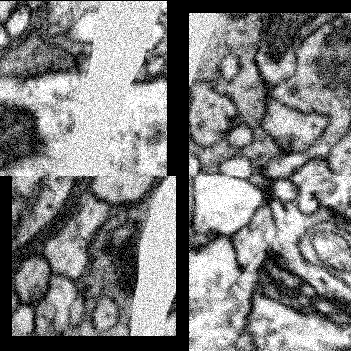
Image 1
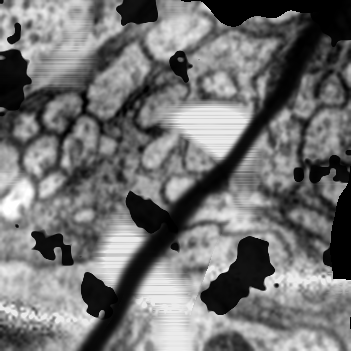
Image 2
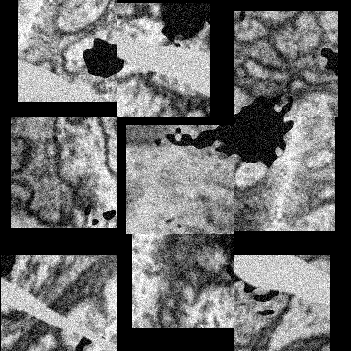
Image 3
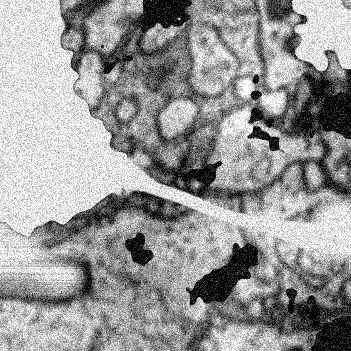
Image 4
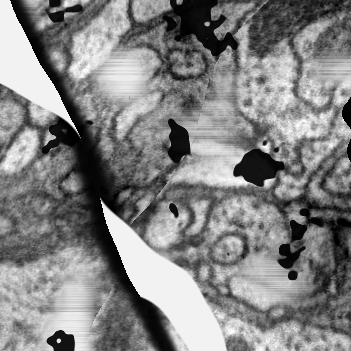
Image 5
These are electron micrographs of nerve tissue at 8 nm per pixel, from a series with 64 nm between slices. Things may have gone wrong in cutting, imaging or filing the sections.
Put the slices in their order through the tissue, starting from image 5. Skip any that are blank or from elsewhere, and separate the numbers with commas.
5, 3, 2, 4, 1

